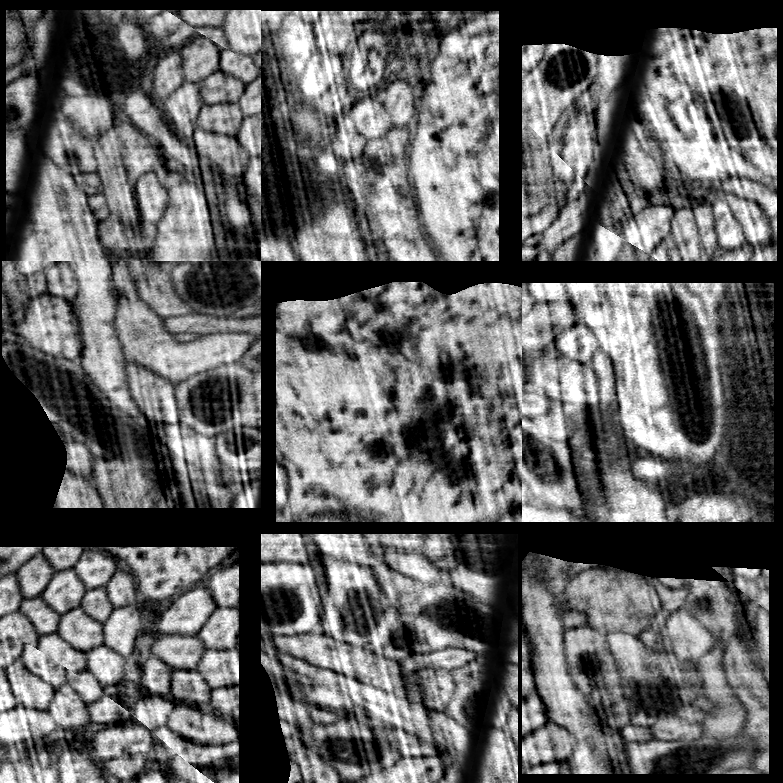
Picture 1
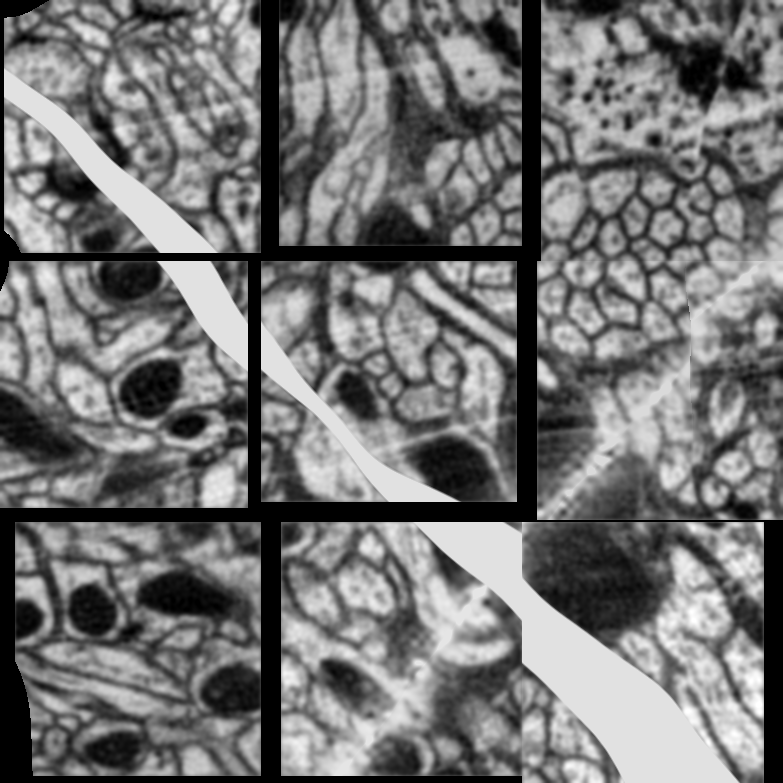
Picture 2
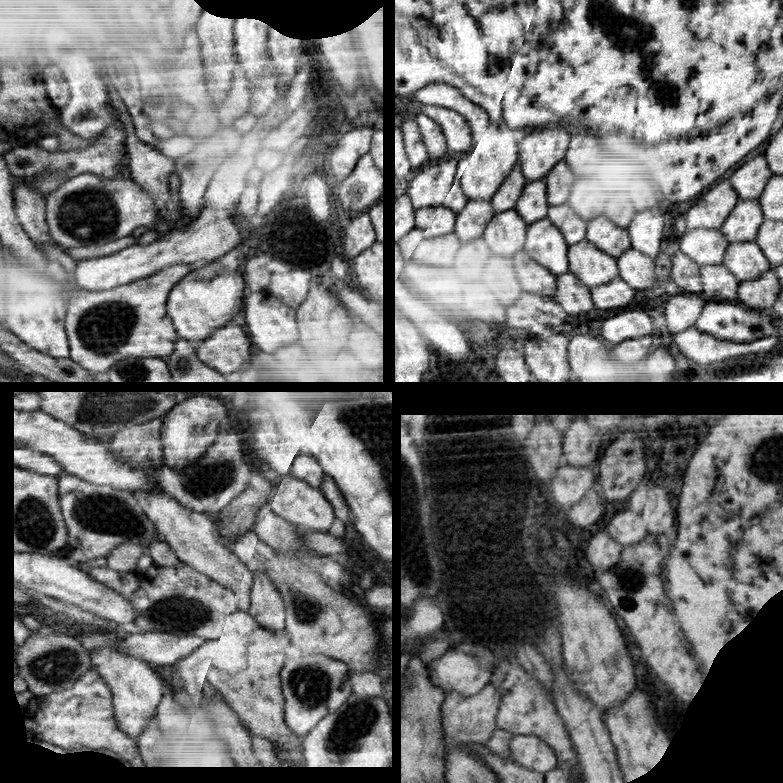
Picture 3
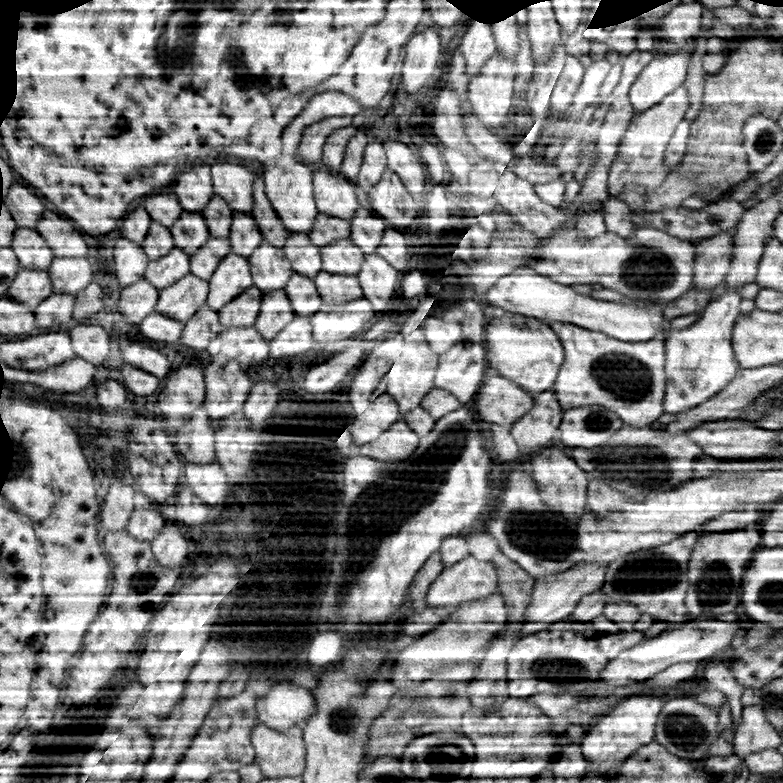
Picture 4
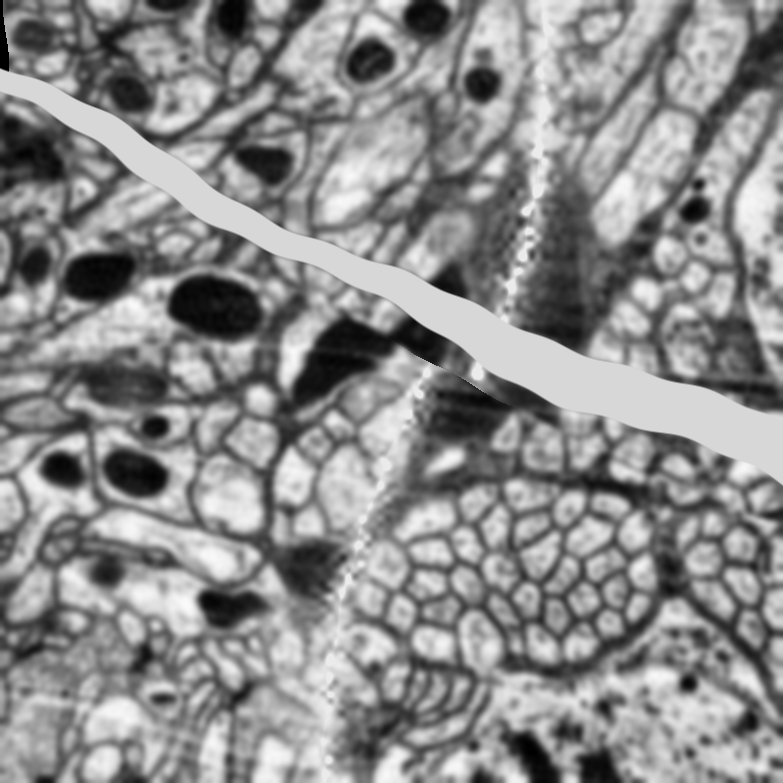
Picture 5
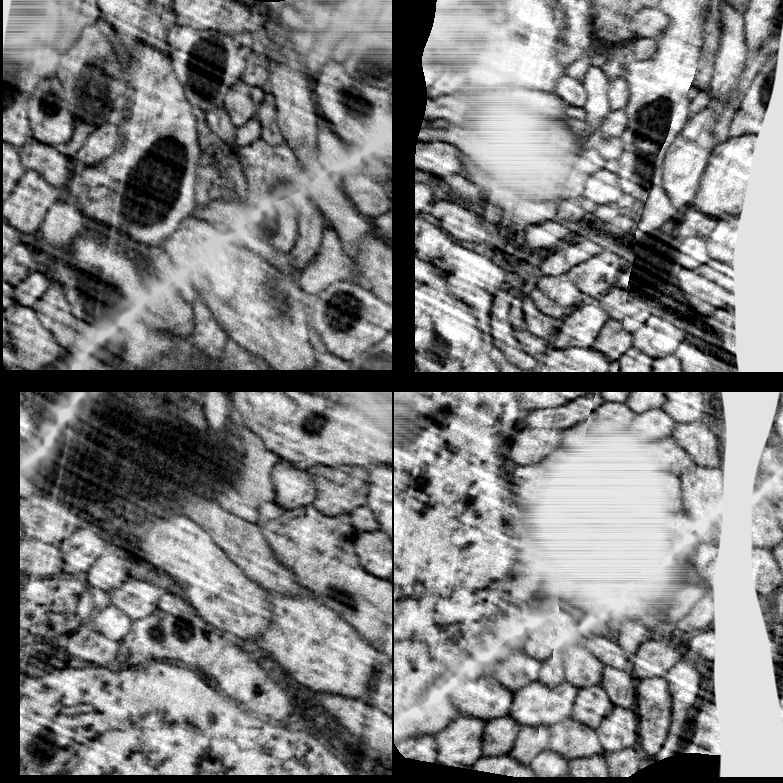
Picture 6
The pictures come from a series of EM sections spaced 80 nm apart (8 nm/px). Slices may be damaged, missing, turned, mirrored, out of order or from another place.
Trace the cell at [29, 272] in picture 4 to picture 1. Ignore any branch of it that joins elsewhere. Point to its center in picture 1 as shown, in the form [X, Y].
[222, 668]

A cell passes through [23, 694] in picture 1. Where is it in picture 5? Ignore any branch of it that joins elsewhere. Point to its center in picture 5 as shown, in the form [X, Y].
[527, 528]

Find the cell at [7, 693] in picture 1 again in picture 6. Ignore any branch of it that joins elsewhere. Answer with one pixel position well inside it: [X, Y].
[666, 455]

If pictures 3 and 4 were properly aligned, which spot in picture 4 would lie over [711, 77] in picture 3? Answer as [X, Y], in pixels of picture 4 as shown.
[70, 109]

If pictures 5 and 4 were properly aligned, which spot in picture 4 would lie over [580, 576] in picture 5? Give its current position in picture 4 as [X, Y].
[191, 254]

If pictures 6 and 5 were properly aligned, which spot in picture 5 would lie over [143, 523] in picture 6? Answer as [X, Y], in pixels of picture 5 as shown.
[593, 268]

